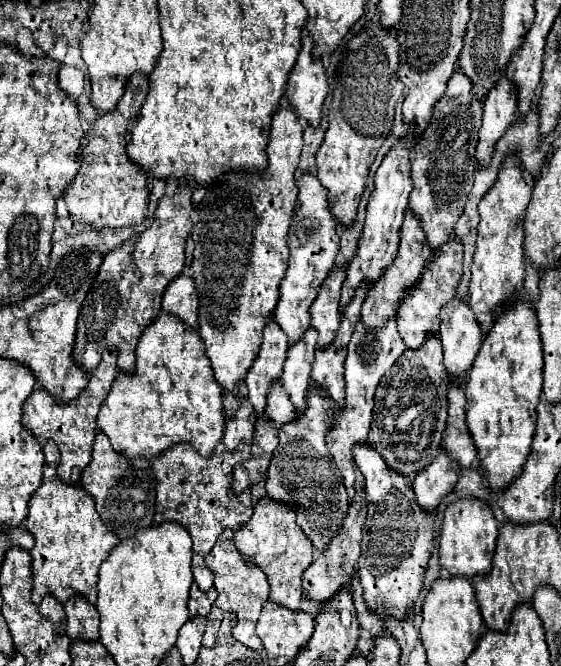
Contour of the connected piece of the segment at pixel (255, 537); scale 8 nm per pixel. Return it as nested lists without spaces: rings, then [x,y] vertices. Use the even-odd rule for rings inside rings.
[[[262,498],[254,506],[254,514],[246,526],[242,526],[236,534],[236,548],[244,556],[246,562],[252,562],[260,570],[264,570],[268,584],[270,584],[270,602],[298,610],[302,598],[302,574],[312,564],[314,546],[310,538],[298,528],[294,522],[294,510],[286,504],[278,504],[270,498]]]

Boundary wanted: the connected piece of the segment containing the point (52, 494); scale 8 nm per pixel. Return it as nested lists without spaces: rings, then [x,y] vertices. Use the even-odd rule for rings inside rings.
[[[46,442],[44,454],[44,482],[32,496],[30,514],[26,518],[26,530],[30,530],[36,542],[30,550],[34,580],[32,602],[40,604],[44,596],[54,596],[60,604],[66,604],[72,596],[80,594],[96,604],[98,568],[118,544],[118,538],[102,524],[92,496],[86,496],[80,486],[68,486],[58,478],[58,448],[52,442]]]

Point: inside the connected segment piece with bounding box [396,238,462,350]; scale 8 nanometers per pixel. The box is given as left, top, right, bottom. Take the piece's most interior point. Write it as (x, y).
(417, 320)

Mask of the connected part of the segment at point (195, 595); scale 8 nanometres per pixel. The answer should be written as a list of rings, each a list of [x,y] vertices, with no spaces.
[[[192,584],[190,588],[190,602],[188,602],[188,610],[190,610],[190,618],[194,616],[208,616],[212,602],[216,600],[216,590],[212,588],[210,592],[202,592],[196,584]]]

